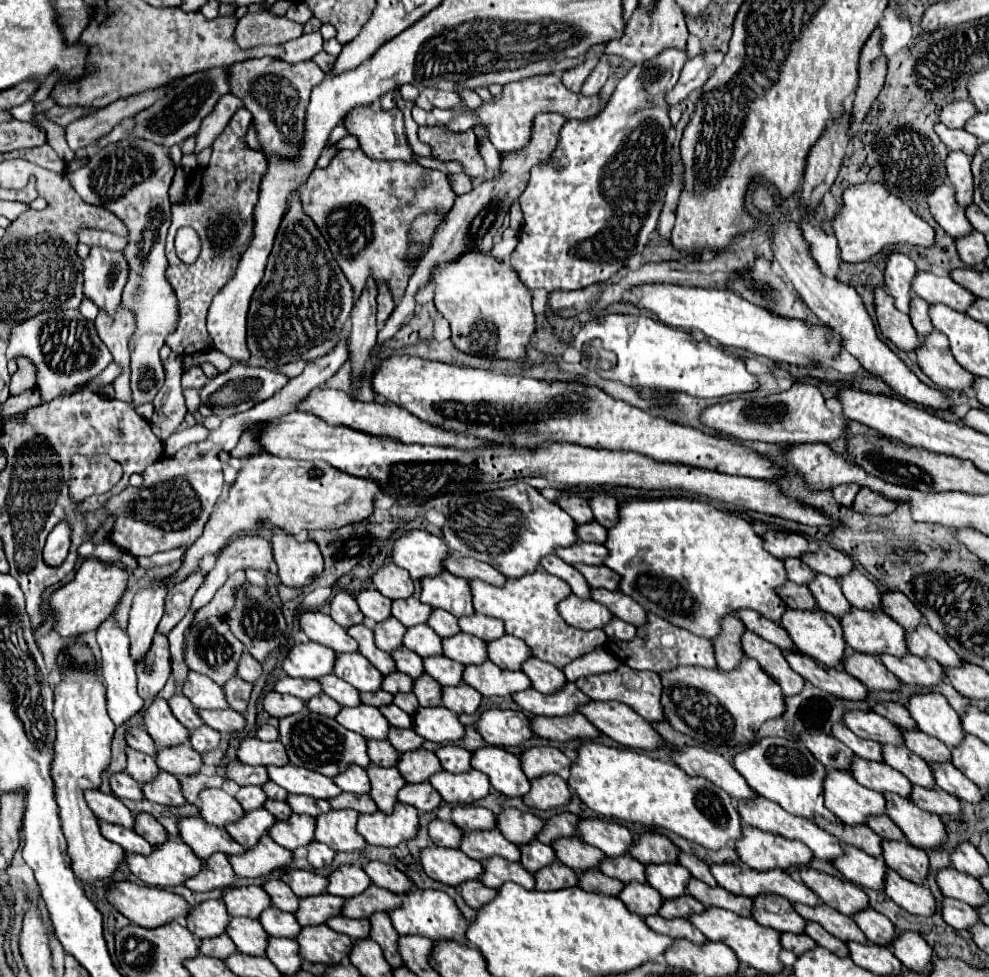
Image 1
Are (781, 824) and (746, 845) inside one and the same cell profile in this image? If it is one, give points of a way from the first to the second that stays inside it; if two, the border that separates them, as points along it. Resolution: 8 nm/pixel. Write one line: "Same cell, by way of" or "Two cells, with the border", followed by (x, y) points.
Two cells, with the border (749, 826), (754, 826), (765, 832), (779, 834), (779, 836), (789, 840), (801, 841), (813, 851), (814, 857)

